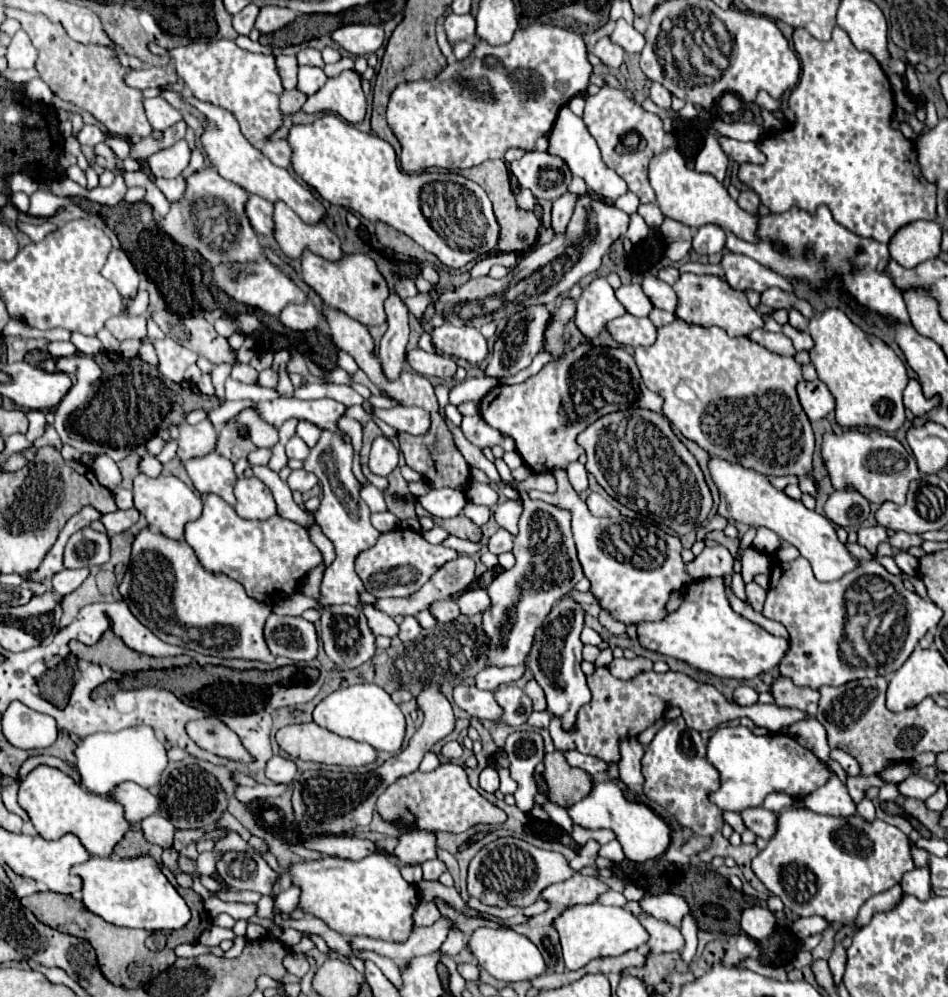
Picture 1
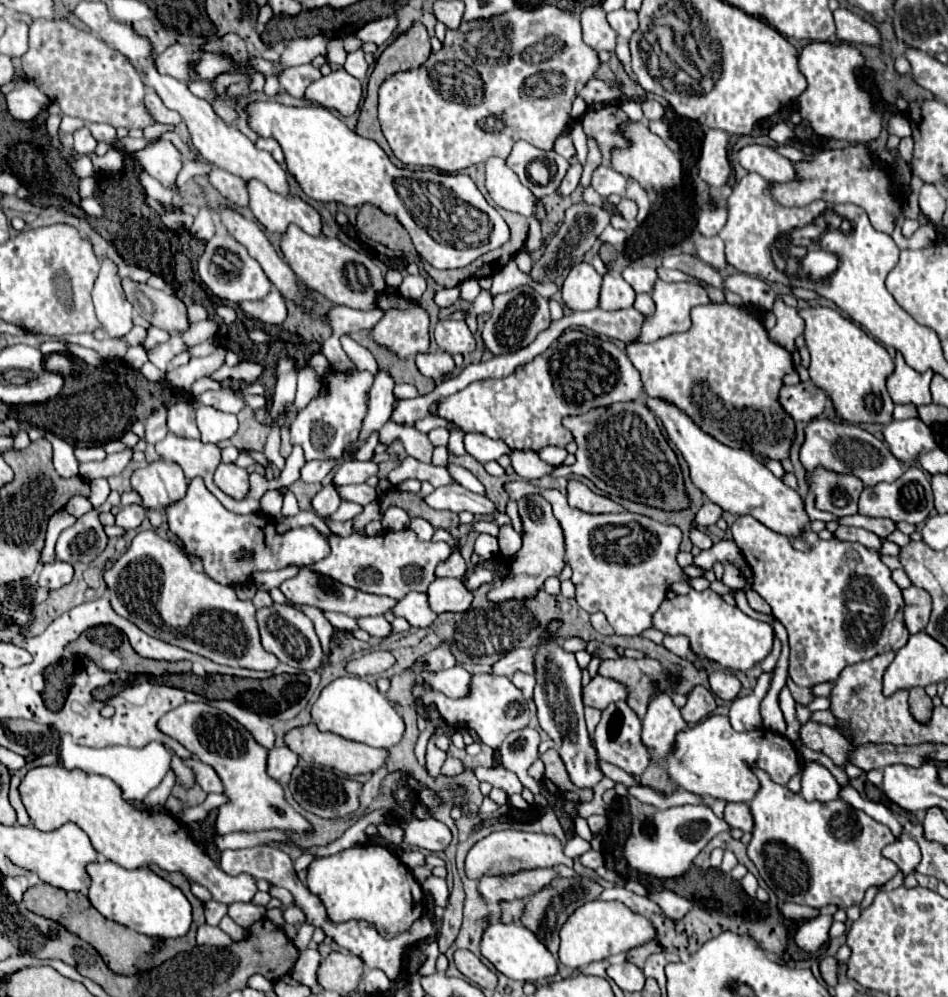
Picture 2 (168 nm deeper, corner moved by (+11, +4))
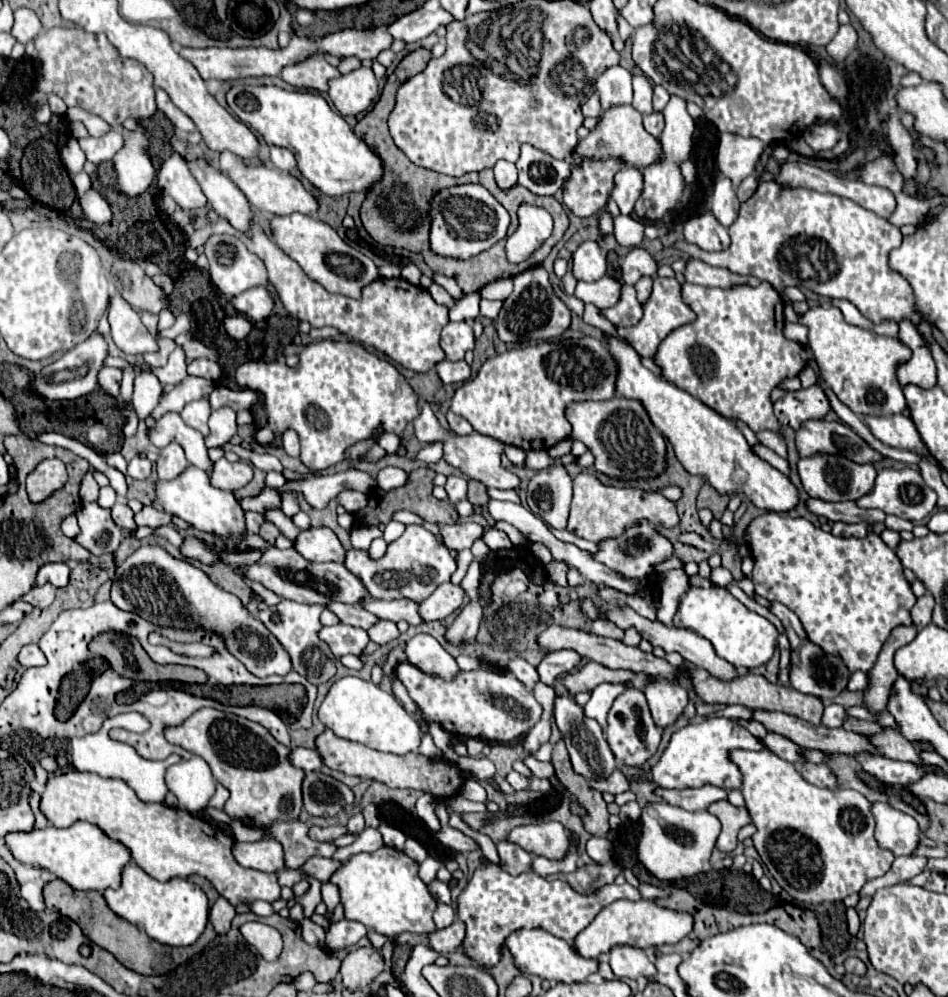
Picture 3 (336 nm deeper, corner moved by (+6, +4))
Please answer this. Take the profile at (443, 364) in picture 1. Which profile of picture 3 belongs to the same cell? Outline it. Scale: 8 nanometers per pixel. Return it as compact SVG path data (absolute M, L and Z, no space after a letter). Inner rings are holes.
M440 361L436 365L436 371L444 383L464 383L470 379L470 365L462 361Z

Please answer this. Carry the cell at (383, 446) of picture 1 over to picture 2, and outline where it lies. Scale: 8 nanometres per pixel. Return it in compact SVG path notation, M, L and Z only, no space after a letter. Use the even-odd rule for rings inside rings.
M373 459L369 461L345 461L333 475L333 485L349 485L349 483L365 483L367 477L377 475L379 467Z

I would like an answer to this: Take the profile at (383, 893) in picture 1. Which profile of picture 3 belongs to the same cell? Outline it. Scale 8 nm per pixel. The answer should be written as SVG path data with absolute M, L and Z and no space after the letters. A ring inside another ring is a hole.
M382 847L374 853L356 853L330 877L330 881L340 887L346 919L358 921L368 929L386 935L388 939L398 937L406 931L422 933L428 935L428 947L434 947L442 955L456 951L462 943L462 923L452 923L446 929L436 929L432 921L436 899L430 895L426 883L420 879L418 863L402 851Z

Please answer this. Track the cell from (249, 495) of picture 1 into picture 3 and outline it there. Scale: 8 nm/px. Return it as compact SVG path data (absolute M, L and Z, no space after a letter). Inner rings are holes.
M220 459L214 463L210 473L210 483L224 491L236 491L252 481L252 469L244 461L230 463L228 459Z

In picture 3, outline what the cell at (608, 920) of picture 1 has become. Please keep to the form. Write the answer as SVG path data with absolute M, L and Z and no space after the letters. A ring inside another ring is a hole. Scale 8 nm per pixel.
M620 899L604 907L594 921L576 937L574 947L586 959L596 959L602 953L608 953L614 945L632 945L646 949L650 945L664 945L664 943L678 943L694 929L694 919L686 911L676 911L668 907L660 907L652 899L638 899L628 901Z

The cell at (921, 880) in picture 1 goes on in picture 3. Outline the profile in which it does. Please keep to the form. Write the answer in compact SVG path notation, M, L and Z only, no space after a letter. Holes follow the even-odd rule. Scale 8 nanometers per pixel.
M872 803L876 819L876 839L894 855L912 855L920 841L920 827L910 815L890 807L888 803Z

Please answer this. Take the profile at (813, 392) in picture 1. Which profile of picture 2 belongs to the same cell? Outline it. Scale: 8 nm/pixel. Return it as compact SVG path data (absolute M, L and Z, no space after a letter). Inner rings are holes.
M805 381L797 385L783 385L779 401L795 421L811 421L823 413L827 395L811 381Z

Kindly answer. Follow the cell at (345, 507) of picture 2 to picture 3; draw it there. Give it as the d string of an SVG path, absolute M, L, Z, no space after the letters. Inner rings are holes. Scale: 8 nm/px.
M346 489L346 491L342 491L342 493L336 497L336 501L338 501L348 513L354 513L354 511L360 511L360 509L366 507L368 497L366 497L364 493L358 493L358 491L350 491L350 489Z

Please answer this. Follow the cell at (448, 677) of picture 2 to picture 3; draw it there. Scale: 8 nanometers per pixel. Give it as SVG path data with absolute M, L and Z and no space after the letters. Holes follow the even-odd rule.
M426 633L414 635L404 645L404 653L408 663L416 665L420 671L428 675L436 675L442 679L454 679L460 671L454 657L432 637Z

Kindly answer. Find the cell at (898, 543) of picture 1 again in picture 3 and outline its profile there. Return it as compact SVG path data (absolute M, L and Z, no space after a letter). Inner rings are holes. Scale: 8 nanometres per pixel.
M810 497L806 501L806 509L814 515L824 515L828 521L844 523L882 523L886 517L880 509L862 509L854 501L822 501L818 497Z

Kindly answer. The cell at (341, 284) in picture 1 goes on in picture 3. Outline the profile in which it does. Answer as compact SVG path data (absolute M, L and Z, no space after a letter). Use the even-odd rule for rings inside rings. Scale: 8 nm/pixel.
M304 213L274 215L270 221L270 227L272 227L272 235L278 247L288 257L292 257L312 281L320 283L330 293L342 293L346 297L360 297L362 287L380 277L378 267L374 265L372 259L368 259L360 251L346 245L328 223L316 219L314 215L304 215Z

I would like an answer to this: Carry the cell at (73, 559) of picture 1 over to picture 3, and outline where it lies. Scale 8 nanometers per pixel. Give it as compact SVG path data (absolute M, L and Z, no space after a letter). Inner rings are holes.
M84 503L78 511L78 525L82 533L76 541L94 555L114 553L122 541L122 529L112 521L110 509L102 509L98 503Z

